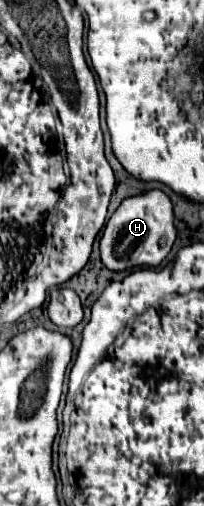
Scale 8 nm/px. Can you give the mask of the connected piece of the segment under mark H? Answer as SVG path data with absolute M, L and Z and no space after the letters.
M147 190L129 196L109 218L101 236L101 260L109 270L125 270L133 266L159 266L177 238L175 212L163 190Z

